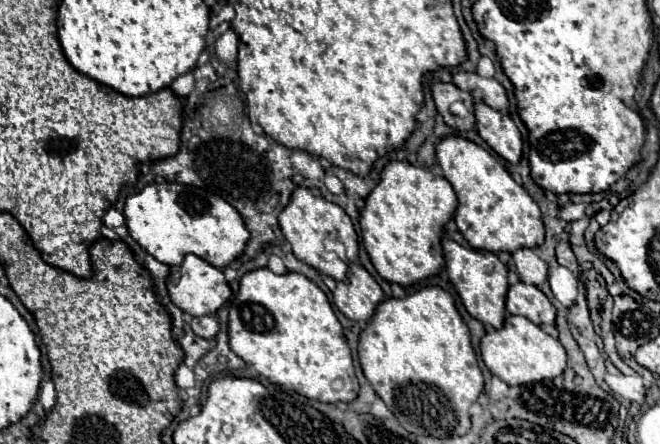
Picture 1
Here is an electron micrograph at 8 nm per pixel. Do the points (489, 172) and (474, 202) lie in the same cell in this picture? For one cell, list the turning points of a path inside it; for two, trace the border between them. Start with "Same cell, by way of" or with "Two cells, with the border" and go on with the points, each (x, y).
Same cell, by way of (484, 184)

